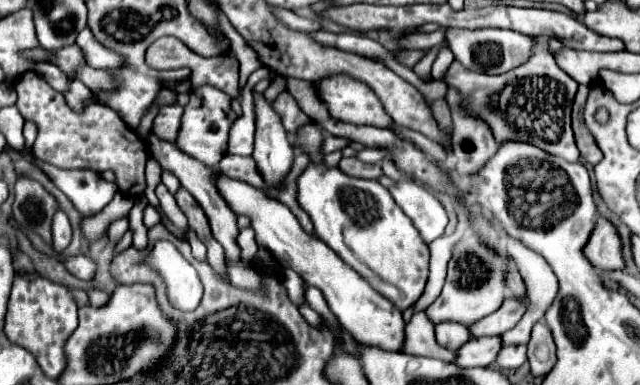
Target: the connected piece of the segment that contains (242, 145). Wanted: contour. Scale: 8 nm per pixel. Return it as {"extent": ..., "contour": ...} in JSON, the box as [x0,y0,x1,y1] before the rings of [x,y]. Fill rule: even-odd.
{"extent":[229,67,271,157],"contour":[[[260,67],[248,78],[241,95],[242,115],[233,123],[229,133],[229,153],[249,157],[253,149],[253,137],[255,137],[255,123],[253,123],[253,88],[263,78],[269,77],[271,72],[266,67]]]}

